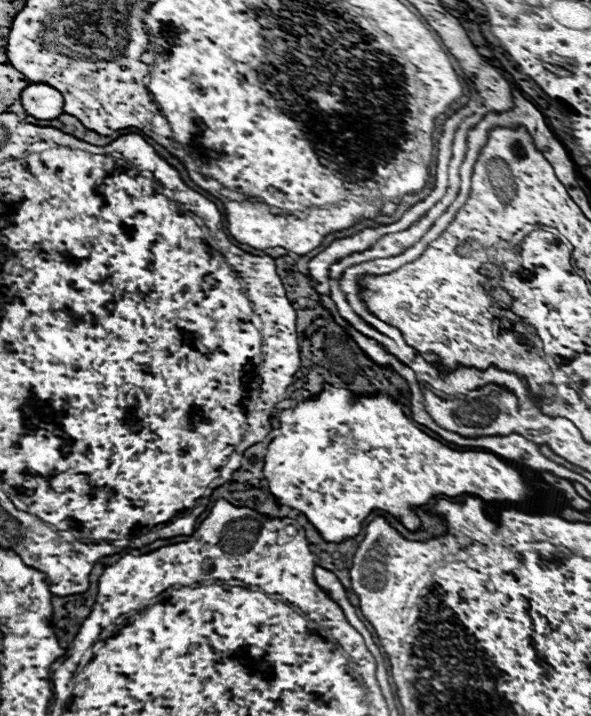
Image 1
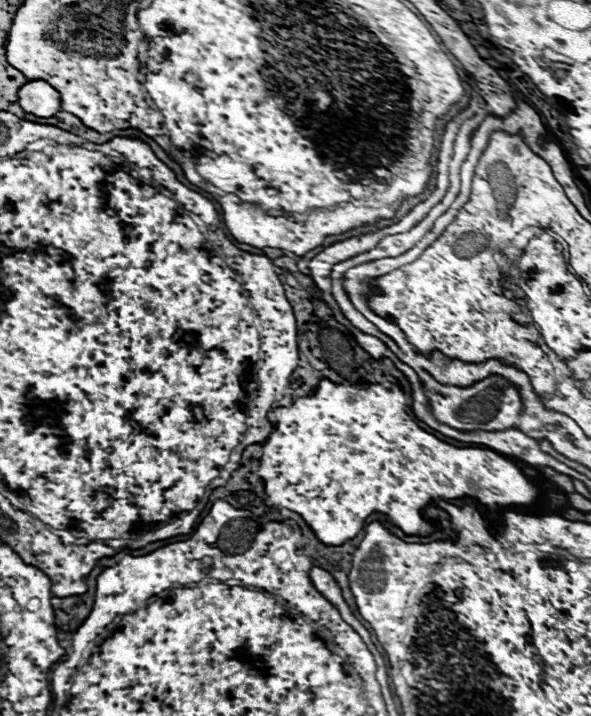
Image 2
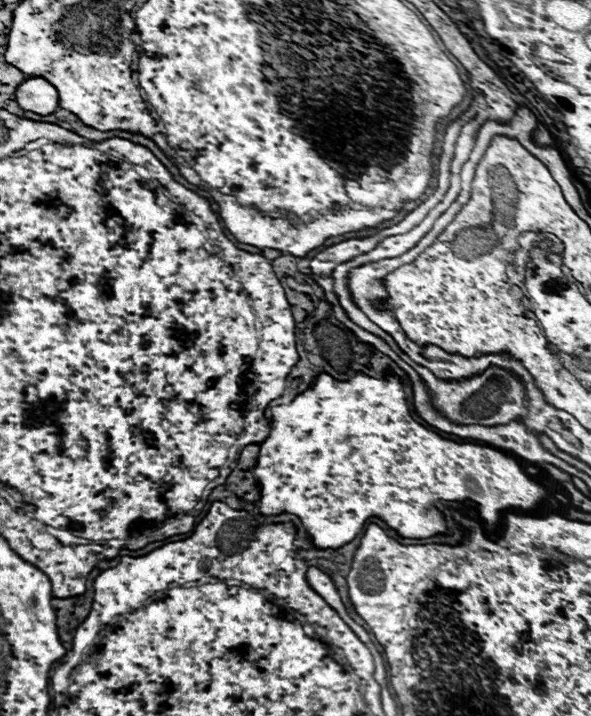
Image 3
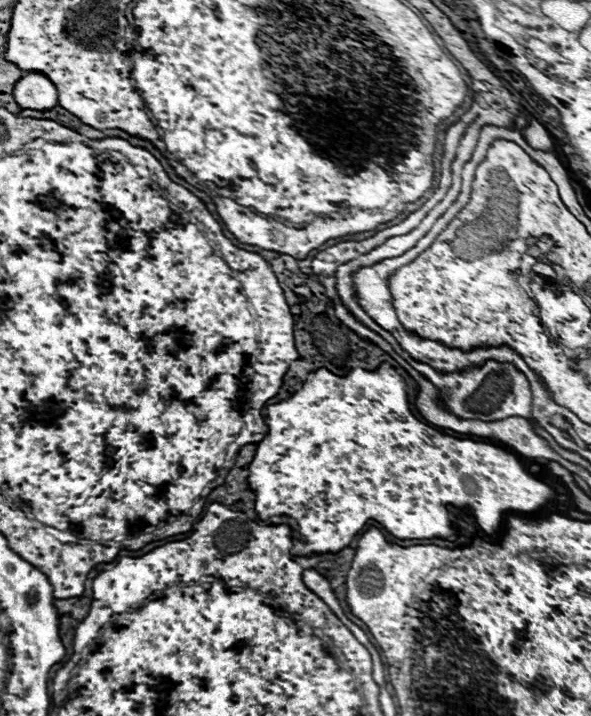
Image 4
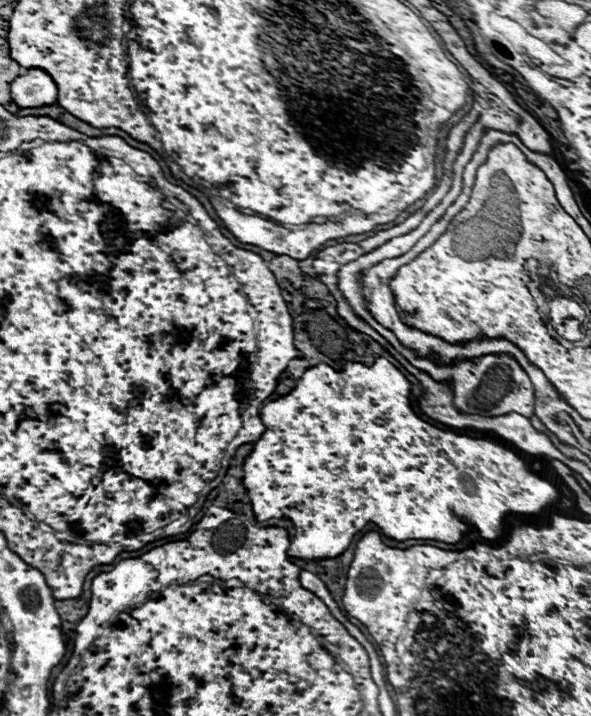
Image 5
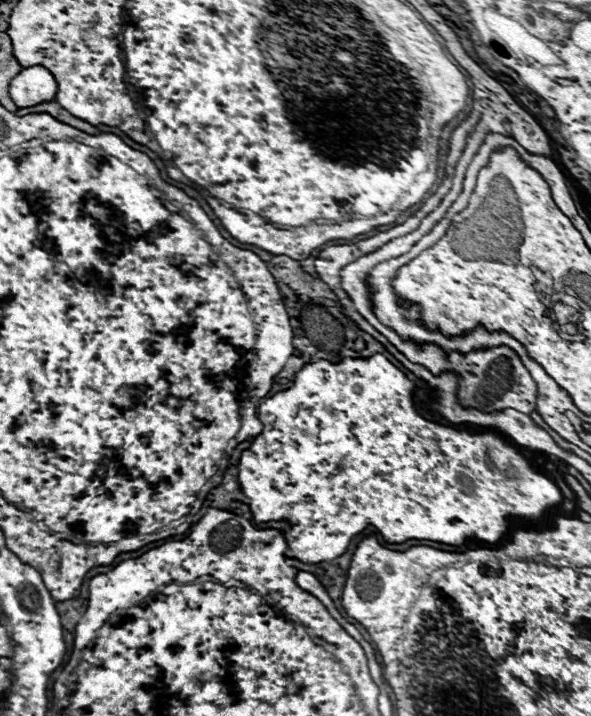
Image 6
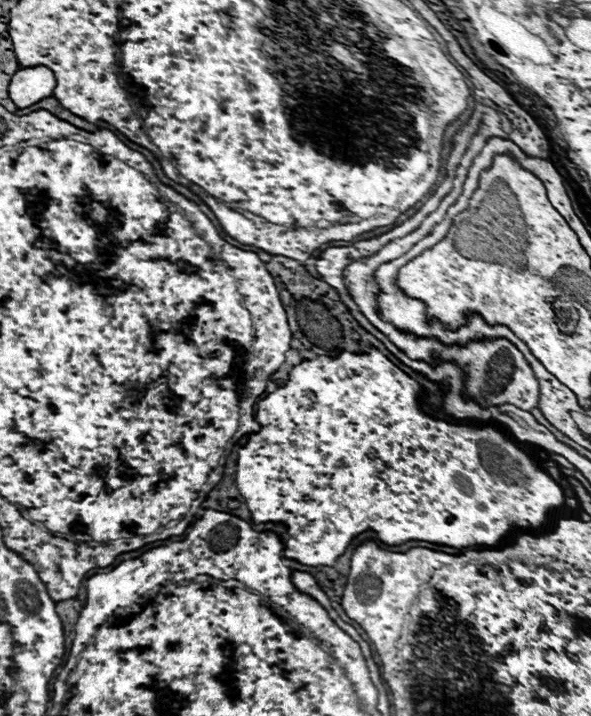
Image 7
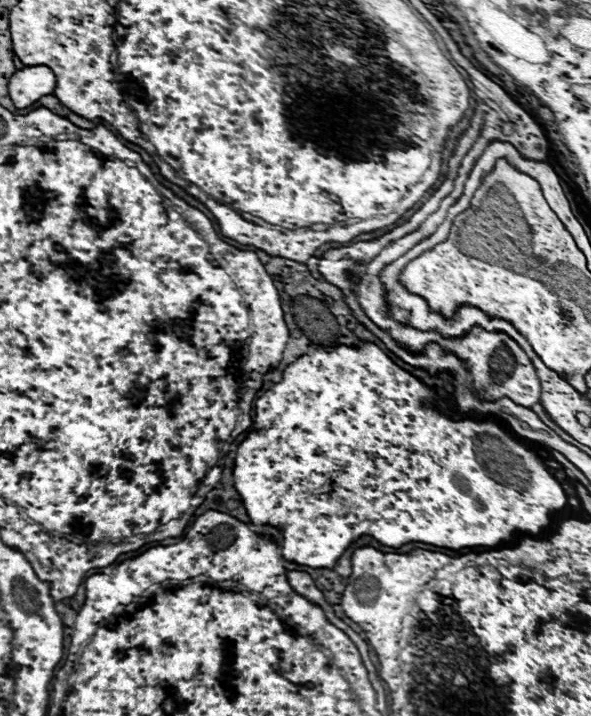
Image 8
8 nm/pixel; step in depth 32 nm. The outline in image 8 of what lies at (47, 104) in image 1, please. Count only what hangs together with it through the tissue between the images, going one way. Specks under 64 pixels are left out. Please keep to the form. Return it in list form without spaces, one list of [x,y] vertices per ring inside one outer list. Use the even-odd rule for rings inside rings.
[[[26,66],[12,74],[8,82],[8,92],[16,108],[26,108],[38,98],[54,92],[56,76],[48,66]]]

